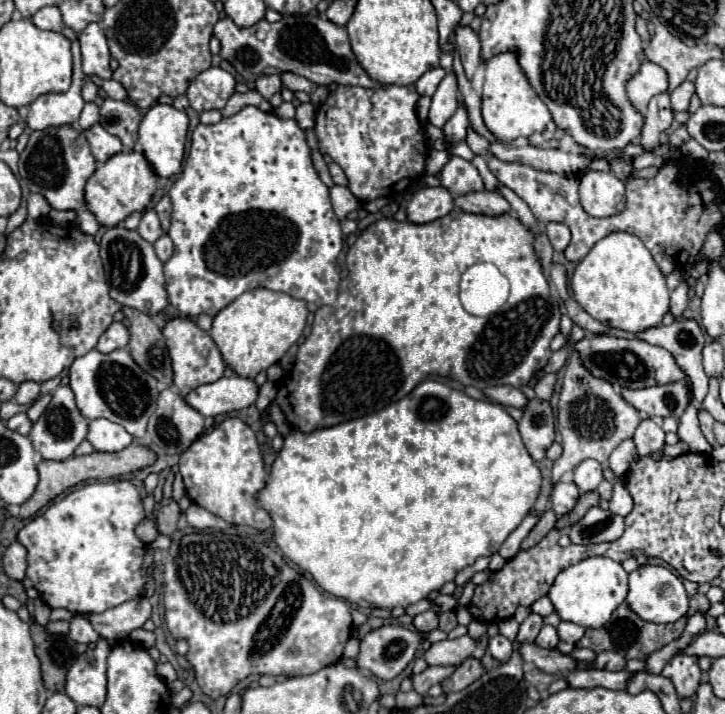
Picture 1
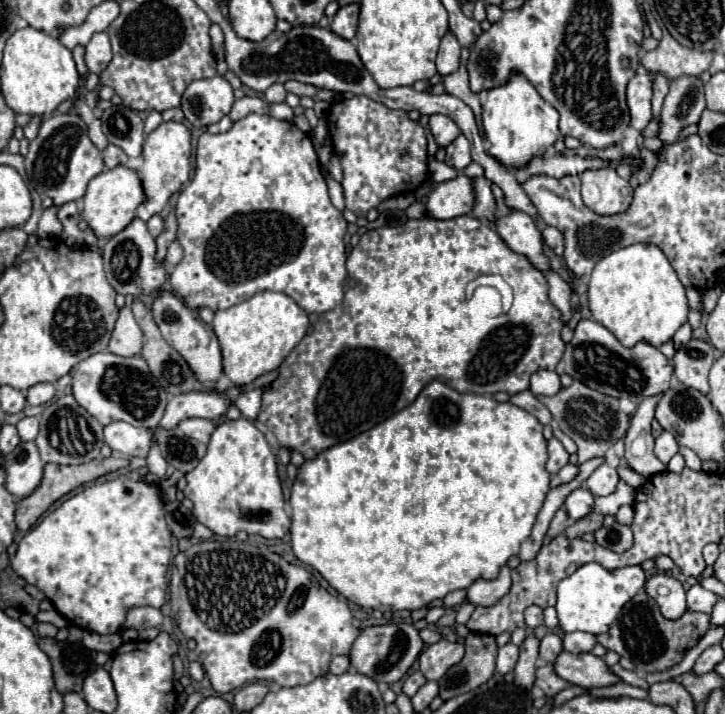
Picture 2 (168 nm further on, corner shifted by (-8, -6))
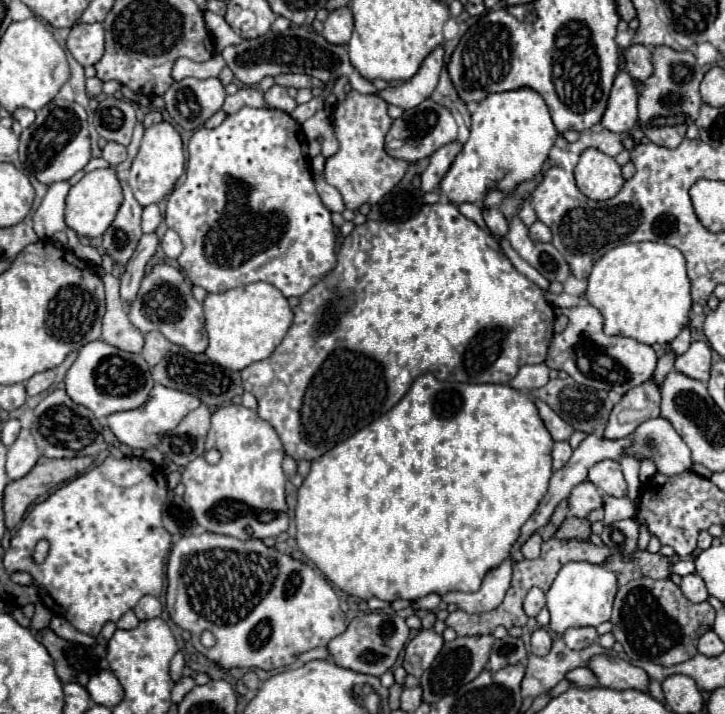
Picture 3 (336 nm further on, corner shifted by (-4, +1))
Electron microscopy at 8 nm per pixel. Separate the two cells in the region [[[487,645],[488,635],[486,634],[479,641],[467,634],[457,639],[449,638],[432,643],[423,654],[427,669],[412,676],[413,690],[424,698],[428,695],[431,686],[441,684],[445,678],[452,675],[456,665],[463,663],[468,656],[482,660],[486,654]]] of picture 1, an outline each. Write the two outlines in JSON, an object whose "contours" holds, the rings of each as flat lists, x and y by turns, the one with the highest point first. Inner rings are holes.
{"contours":[[[468,634,457,639,444,639,438,643,432,643,423,657,427,666,456,666,463,663,468,656,474,656,482,660,486,654,488,635,483,635,479,641,474,640]],[[428,666,427,669,421,673,412,676,413,690,417,691,417,693,424,698,428,695,431,686,441,684,445,678,452,675,455,669,456,666]]]}

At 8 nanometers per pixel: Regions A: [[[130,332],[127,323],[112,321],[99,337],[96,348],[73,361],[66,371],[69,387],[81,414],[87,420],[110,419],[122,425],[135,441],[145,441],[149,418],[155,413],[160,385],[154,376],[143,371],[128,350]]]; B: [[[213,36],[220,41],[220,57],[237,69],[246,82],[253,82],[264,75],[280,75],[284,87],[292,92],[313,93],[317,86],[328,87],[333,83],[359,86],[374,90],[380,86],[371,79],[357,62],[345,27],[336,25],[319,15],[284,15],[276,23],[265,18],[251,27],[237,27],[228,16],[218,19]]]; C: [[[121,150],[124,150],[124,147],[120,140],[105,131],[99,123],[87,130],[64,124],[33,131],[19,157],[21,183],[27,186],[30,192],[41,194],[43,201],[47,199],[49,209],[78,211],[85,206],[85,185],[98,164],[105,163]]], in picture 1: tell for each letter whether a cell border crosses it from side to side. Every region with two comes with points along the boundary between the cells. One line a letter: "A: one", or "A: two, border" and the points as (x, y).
A: two, border (95, 348), (103, 352), (109, 352), (115, 348), (127, 348)
B: two, border (280, 76), (285, 71), (290, 71), (301, 74), (318, 85)
C: two, border (82, 130), (89, 150), (97, 164)

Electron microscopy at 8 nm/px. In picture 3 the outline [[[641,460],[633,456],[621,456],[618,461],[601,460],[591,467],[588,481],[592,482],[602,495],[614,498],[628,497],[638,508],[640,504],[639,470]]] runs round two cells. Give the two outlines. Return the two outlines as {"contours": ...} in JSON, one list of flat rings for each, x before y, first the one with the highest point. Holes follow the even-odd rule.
{"contours":[[[624,455,618,459,622,468,624,478,628,486,628,493,626,497,635,504,638,508,640,504,640,486,642,483,639,481,639,470,641,466,641,460,634,458,633,456]],[[601,460,591,467,588,481,592,482,602,495,614,498,626,497,628,486,619,461]]]}

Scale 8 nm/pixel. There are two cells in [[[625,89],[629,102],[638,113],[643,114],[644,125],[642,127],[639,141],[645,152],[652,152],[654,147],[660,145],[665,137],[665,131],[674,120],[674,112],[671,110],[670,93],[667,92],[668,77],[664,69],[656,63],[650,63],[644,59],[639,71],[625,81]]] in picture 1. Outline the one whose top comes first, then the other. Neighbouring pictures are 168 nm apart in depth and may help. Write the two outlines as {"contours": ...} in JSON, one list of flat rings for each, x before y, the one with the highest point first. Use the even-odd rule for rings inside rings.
{"contours":[[[644,59,639,71,626,80,624,86,633,108,644,114,652,97,667,92,668,77,661,66]],[[659,92,649,100,647,111,643,114,644,125,639,141,645,152,652,152,665,137,665,131,674,120,671,110,670,93]]]}

